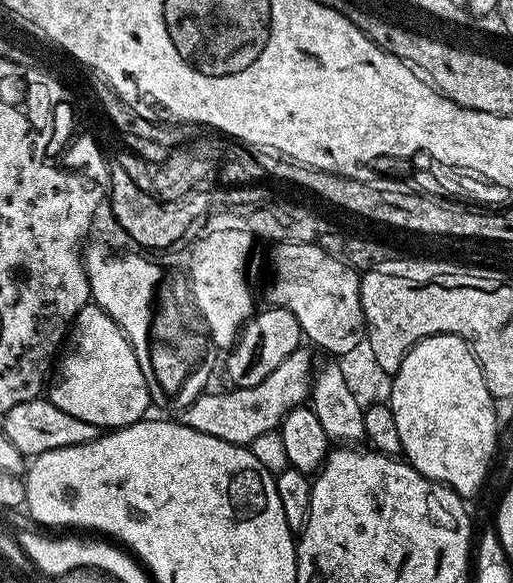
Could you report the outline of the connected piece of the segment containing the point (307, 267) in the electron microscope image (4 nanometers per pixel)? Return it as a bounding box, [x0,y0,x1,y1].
[268,242,365,358]

